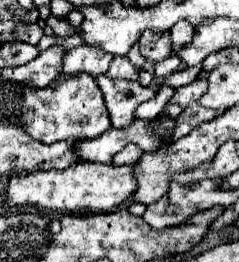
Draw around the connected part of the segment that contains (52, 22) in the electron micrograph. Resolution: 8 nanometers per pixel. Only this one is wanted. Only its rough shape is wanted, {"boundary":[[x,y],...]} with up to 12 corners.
{"boundary":[[50,16],[46,24],[56,36],[70,34],[70,22],[66,18]]}

